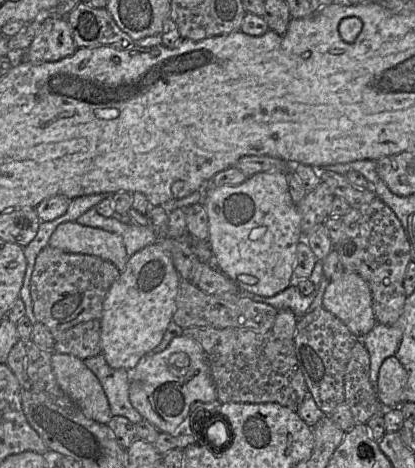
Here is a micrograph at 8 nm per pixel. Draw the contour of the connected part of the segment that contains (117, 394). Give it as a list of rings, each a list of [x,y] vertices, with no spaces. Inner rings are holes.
[[[101,354],[86,358],[83,362],[102,385],[112,416],[126,417],[134,424],[144,420],[129,400],[131,371],[110,367]]]

